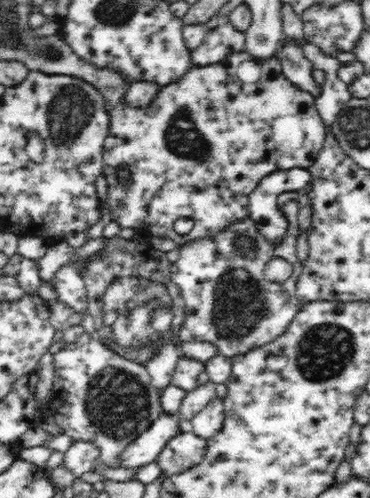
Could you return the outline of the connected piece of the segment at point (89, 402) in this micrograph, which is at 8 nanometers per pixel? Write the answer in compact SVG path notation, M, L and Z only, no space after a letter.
M87 332L79 335L75 338L75 342L71 342L69 346L64 346L59 352L54 354L54 377L52 384L52 399L51 399L51 412L53 412L53 420L57 426L63 429L63 434L71 436L74 442L92 442L100 450L99 456L97 458L98 462L107 466L107 468L119 468L121 466L121 459L119 456L123 454L123 450L127 448L127 444L131 444L133 440L137 440L143 431L149 428L151 422L155 420L164 410L161 408L161 397L158 390L151 386L151 377L148 370L144 365L128 360L127 358L121 357L115 350L112 349L114 344L110 342L109 339L100 340L98 336L91 336Z

